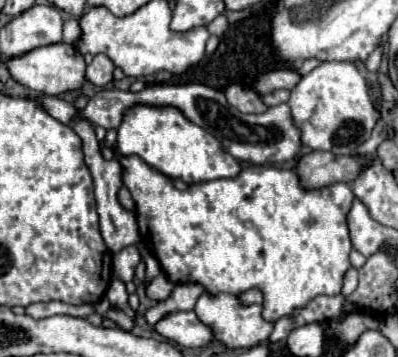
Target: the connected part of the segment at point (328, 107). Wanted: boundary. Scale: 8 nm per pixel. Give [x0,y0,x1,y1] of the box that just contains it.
[287,62,379,156]

